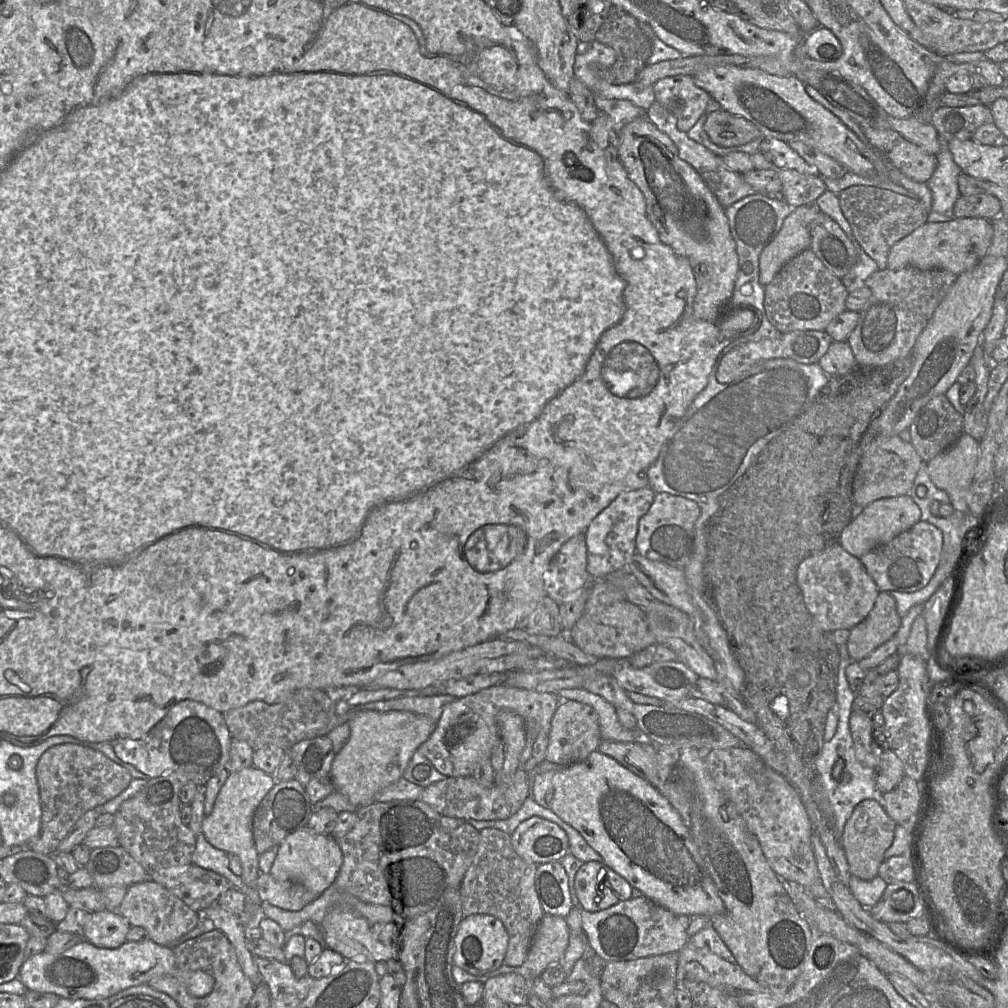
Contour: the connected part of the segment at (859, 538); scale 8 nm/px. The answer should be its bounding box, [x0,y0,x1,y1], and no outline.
[840,495,920,559]

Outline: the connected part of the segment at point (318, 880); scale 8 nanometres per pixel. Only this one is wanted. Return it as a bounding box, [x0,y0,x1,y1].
[269,828,342,895]

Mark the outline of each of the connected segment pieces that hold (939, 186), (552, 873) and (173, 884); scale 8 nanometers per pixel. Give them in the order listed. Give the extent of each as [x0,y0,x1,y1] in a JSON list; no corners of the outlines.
[[926,136,961,217],[535,861,573,917],[149,863,233,915]]

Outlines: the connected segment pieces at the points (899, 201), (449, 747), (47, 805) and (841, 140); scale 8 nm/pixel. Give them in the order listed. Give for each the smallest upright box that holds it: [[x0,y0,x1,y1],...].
[[838,185,929,269],[417,684,562,777],[28,743,133,855],[693,65,886,177]]

